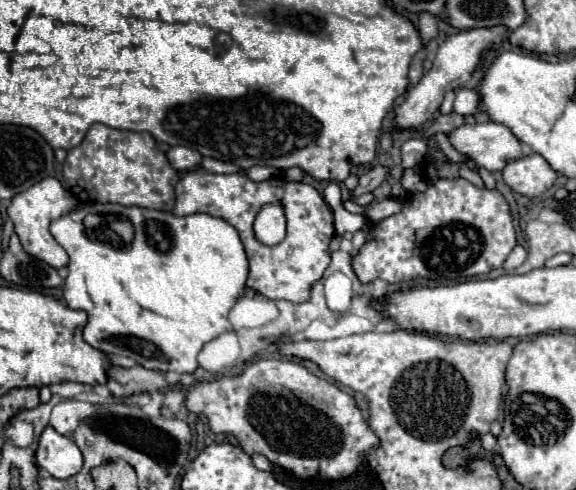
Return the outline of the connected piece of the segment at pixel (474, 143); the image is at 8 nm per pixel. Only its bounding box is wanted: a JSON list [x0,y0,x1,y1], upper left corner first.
[448,122,524,172]

